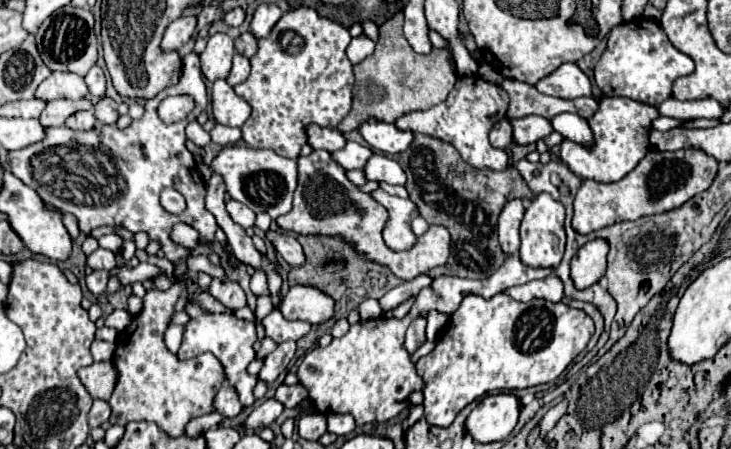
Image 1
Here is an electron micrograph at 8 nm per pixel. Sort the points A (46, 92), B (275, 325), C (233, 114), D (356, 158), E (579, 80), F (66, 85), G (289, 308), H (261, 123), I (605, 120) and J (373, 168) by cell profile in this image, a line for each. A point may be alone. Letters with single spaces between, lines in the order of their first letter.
A F
B
C
D
E
G
H
I
J

